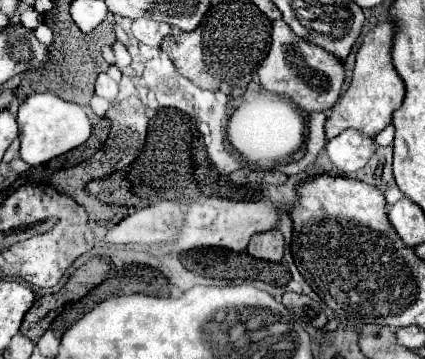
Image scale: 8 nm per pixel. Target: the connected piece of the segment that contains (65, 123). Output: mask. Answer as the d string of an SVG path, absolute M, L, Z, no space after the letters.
M50 92L44 94L32 94L26 98L26 102L18 110L18 128L20 128L20 158L28 162L30 166L44 164L52 158L58 158L78 146L82 146L90 134L92 126L88 120L88 114L82 106L66 102Z

